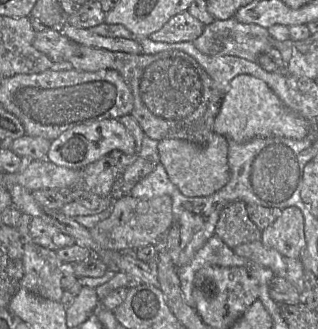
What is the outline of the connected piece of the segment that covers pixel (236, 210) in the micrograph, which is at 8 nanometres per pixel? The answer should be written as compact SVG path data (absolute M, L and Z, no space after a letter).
M243 201L231 202L222 209L215 234L231 249L262 238L262 231L248 217Z

